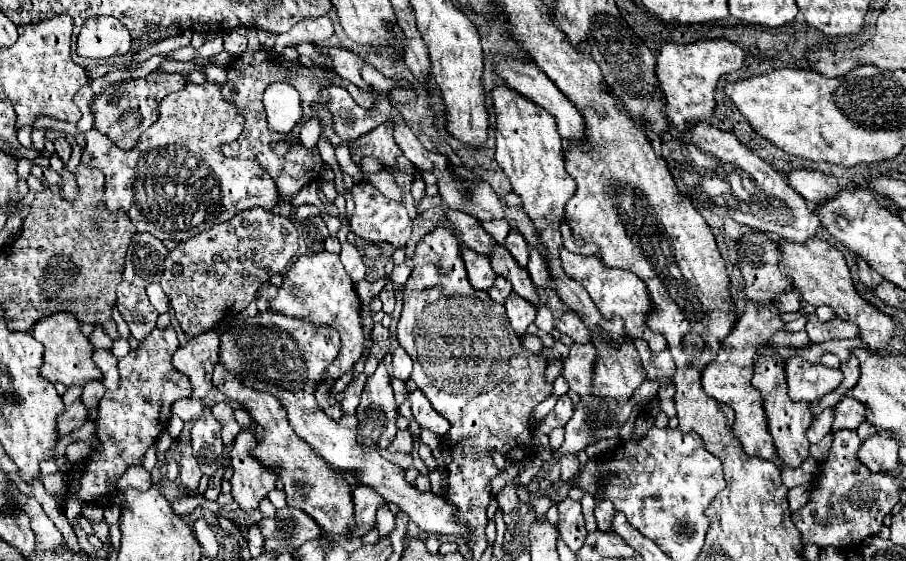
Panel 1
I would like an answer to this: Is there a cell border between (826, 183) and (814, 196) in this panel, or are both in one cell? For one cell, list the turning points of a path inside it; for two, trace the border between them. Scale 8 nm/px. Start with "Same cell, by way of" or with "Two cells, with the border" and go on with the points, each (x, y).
Same cell, by way of (822, 193)

